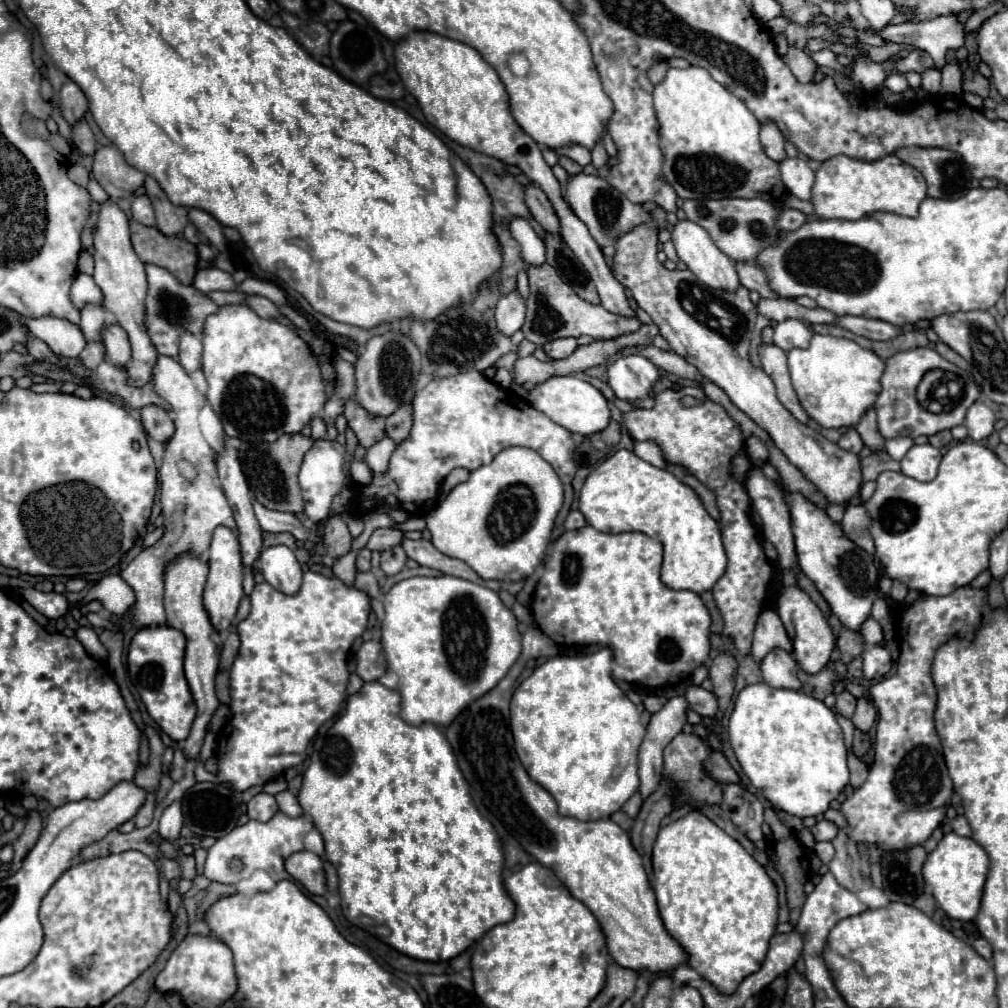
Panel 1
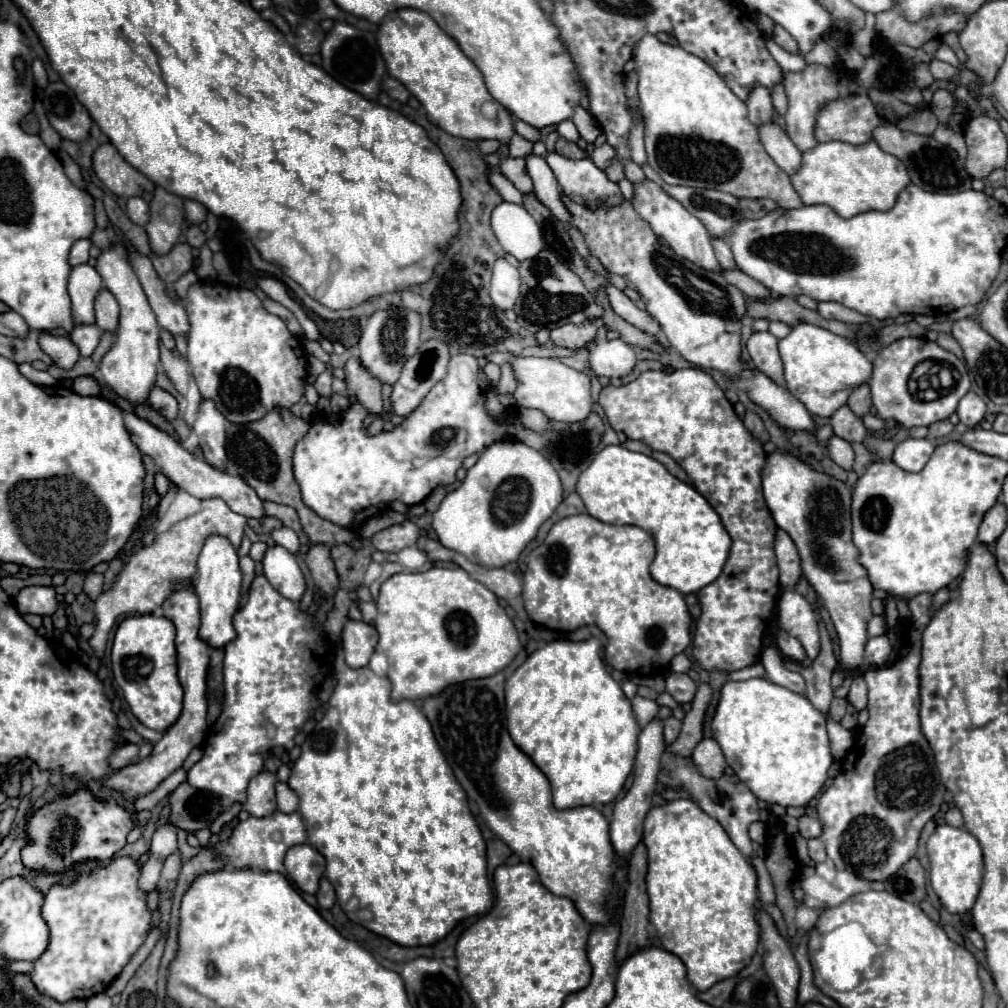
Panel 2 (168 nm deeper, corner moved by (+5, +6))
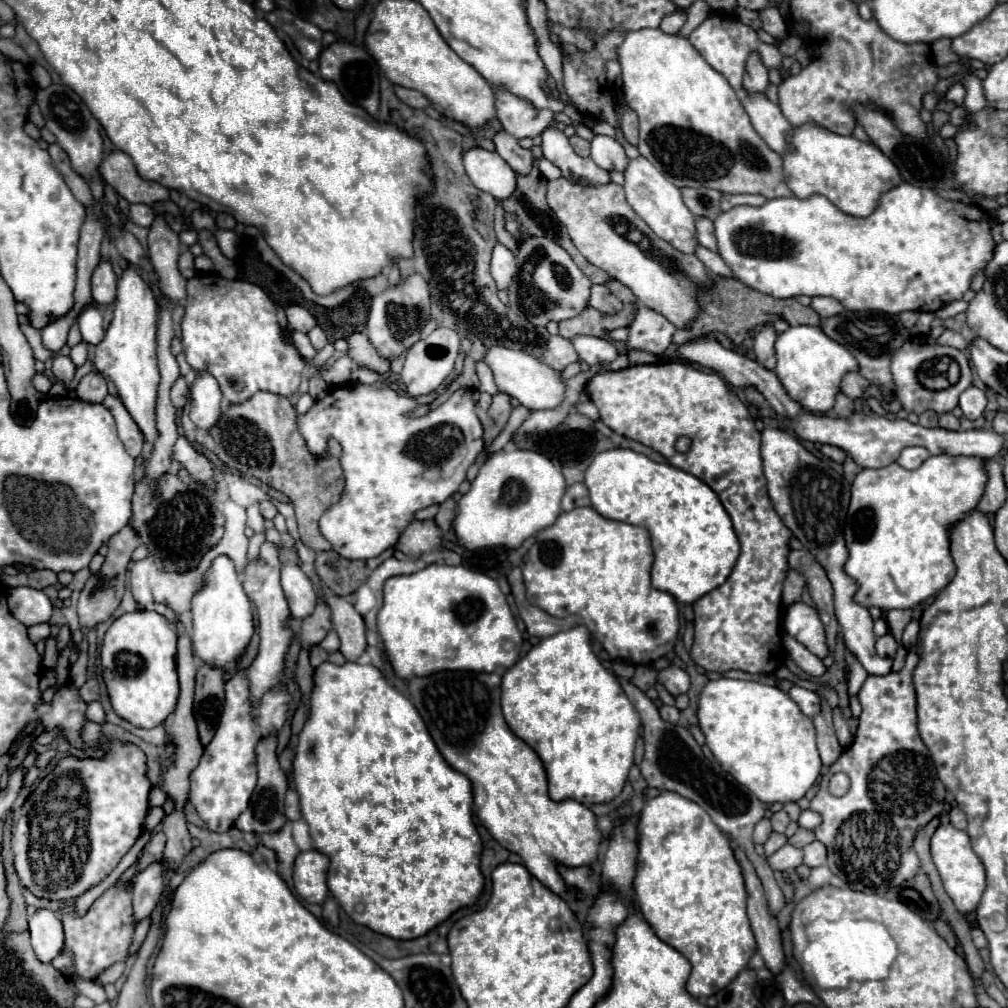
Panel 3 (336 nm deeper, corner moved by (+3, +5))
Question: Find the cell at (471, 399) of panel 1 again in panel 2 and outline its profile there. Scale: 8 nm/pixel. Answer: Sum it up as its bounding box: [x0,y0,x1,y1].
[294,355,552,549]

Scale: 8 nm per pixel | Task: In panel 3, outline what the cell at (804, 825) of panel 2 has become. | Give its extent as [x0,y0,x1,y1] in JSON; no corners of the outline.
[788,828,816,848]

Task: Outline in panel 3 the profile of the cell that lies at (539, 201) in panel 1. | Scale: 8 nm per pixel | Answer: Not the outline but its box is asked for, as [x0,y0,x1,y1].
[494,132,534,174]

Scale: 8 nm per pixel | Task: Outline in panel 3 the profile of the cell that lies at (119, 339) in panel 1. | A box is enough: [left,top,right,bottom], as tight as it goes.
[92,262,116,306]

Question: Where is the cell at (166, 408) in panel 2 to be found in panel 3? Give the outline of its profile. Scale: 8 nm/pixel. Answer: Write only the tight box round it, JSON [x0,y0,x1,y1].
[170,376,188,408]

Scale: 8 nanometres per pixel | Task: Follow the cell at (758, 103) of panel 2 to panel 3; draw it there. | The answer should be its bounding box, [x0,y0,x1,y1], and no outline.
[744,54,770,94]

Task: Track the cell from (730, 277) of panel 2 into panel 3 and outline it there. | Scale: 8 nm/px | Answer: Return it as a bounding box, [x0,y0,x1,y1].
[696,246,732,278]

